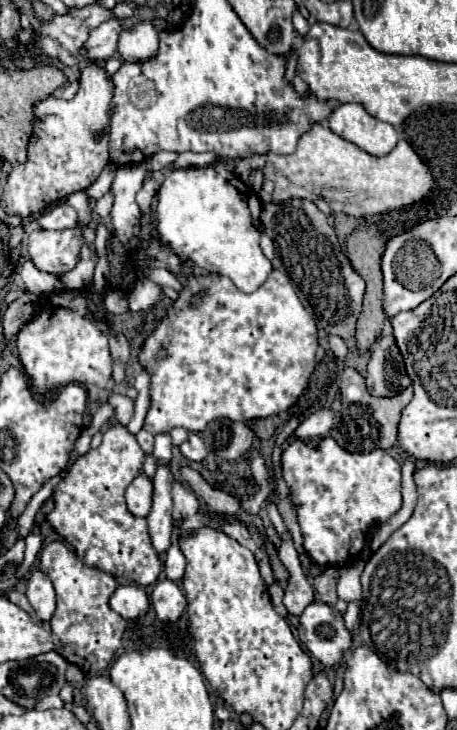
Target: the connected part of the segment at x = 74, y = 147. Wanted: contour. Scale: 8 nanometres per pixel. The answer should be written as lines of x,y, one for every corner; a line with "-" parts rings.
92,62
82,70
80,90
72,100
46,98
38,102
38,118
28,144
26,164
16,166
6,182
6,210
20,218
42,212
48,204
72,192
86,190
98,178
110,158
110,100
114,96
112,78
104,66

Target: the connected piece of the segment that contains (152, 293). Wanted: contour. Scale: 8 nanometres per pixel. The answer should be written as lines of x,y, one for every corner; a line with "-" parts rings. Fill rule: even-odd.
140,278
140,288
134,288
132,294
128,296
130,302
130,310
138,312
138,310
146,310
150,306
154,306
160,300
162,292
158,288
158,284
154,284
148,278

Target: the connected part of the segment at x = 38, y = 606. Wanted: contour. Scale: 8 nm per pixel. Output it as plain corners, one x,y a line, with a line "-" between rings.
34,570
28,578
28,588
26,588
26,596
36,612
36,616
44,622
48,622
54,614
54,608
56,608
56,594
54,594
54,588
52,588
52,582
50,578
40,572
40,570

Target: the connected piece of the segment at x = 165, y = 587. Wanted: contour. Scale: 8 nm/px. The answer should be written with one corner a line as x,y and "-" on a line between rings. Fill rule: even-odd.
162,580
154,586
152,606
160,620
178,620
182,610
186,608
186,596
174,580

